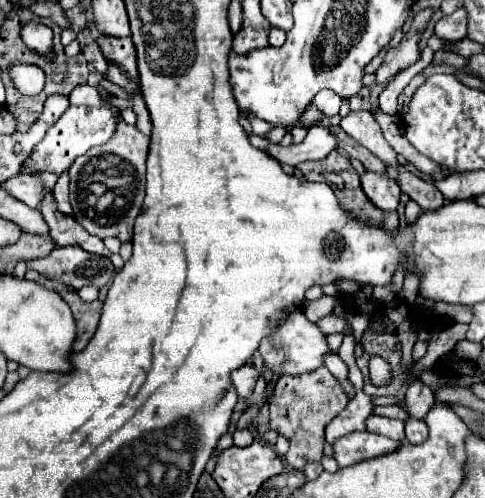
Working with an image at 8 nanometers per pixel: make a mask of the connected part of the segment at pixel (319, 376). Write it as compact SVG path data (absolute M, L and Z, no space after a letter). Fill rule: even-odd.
M321 367L303 376L281 376L275 386L275 396L269 404L271 430L289 440L287 464L295 470L303 470L309 462L319 462L325 448L325 426L347 406L347 398L336 378Z

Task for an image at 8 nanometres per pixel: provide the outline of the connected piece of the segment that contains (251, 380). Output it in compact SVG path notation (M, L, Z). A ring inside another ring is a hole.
M241 366L239 370L231 372L231 382L235 384L239 398L249 398L253 394L255 382L257 382L257 370L253 366Z

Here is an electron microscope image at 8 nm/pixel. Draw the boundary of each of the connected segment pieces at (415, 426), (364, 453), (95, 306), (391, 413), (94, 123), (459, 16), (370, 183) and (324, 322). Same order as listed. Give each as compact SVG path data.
M409 418L405 422L405 438L411 442L411 444L419 444L423 440L427 440L427 424L423 420L415 420L415 418Z
M351 432L345 438L339 438L333 450L339 466L353 466L363 460L387 456L395 452L399 446L401 442L395 442L387 436L379 436L373 432Z
M27 270L25 278L41 282L47 288L59 292L61 298L69 304L69 308L73 310L73 316L75 316L75 324L77 324L77 338L73 342L73 352L81 352L97 328L103 304L99 300L87 304L77 296L75 290L69 290L65 284L57 284L55 280L51 280L47 276L39 276L39 272L35 272L35 270Z
M389 404L389 406L375 406L375 408L373 408L373 414L377 414L377 416L387 416L387 418L407 420L407 414L401 412L401 408L399 408L399 406L393 406L393 404Z
M101 96L101 106L99 108L91 108L91 106L69 106L63 116L47 130L45 138L33 148L31 152L31 160L27 162L27 174L31 172L39 172L39 170L51 170L55 174L65 172L73 160L81 154L85 154L89 148L105 144L117 128L119 122L119 112L113 112L113 104L109 102L109 98Z
M457 8L451 16L443 16L437 24L435 24L435 36L439 36L441 40L463 40L467 34L467 20L465 20L465 10Z
M365 170L361 176L361 186L363 192L367 194L367 198L383 210L397 210L399 198L401 198L401 190L399 184L395 180L391 180L391 176L387 172L373 172L373 170Z
M327 314L327 316L323 316L323 318L317 322L317 326L319 326L319 330L321 330L323 334L333 334L333 332L345 332L345 330L347 330L343 318L339 318L337 314Z

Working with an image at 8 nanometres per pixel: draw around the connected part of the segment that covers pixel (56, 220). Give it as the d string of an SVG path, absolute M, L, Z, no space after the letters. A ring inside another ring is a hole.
M45 190L43 200L41 200L41 214L45 218L45 222L49 224L51 230L51 238L57 242L57 246L81 246L83 250L91 252L91 254L101 254L101 256L109 256L109 250L105 248L103 240L99 240L97 236L91 236L89 232L85 232L85 228L81 228L75 218L71 216L61 216L61 212L55 208L55 196L51 190Z

